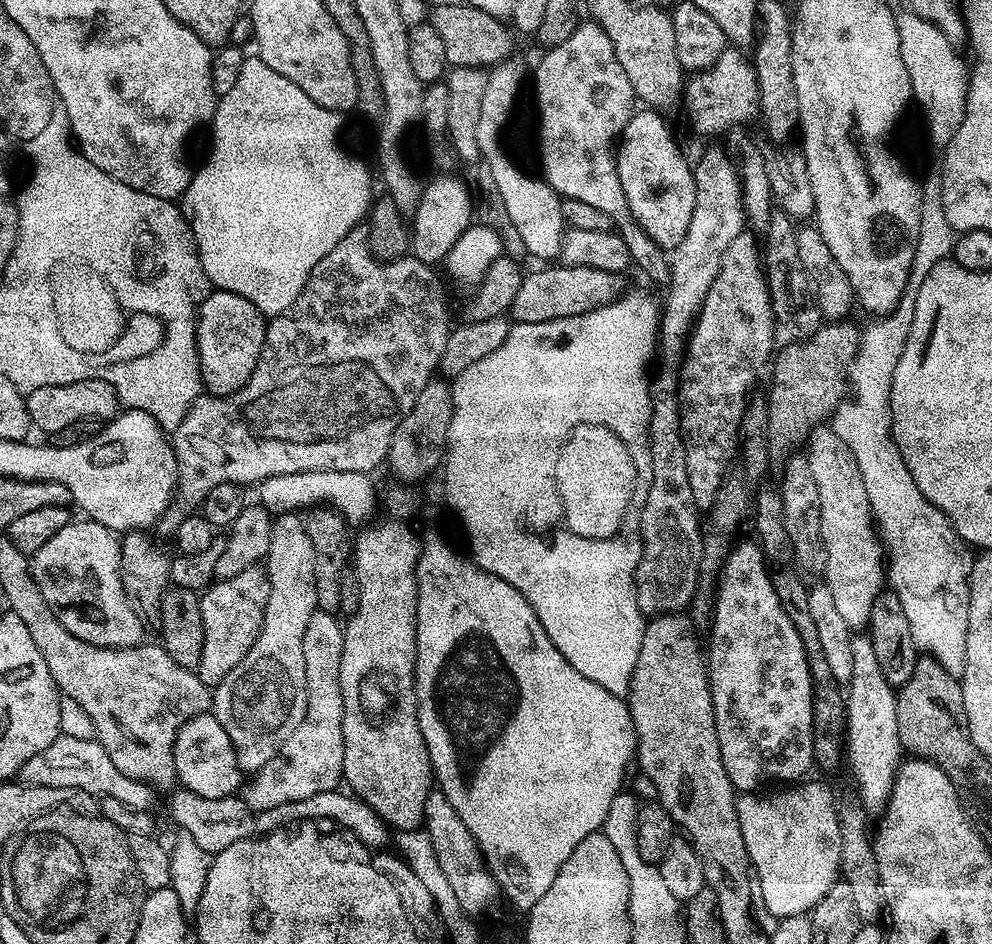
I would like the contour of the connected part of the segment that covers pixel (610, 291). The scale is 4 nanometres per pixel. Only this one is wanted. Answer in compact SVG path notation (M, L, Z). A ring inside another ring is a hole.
M562 263L540 266L537 272L529 271L522 286L518 286L518 295L514 297L510 309L511 319L517 324L550 322L552 319L593 312L596 308L606 306L623 296L629 287L628 278L622 272L594 270L590 266L570 266Z

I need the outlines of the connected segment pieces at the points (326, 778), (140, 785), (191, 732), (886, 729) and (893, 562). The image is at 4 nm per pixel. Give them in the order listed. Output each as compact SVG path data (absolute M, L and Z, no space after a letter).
M319 610L310 614L310 622L306 622L306 634L302 634L302 655L306 657L306 714L302 718L302 722L298 722L298 726L294 726L294 734L290 734L290 738L286 738L282 742L282 746L278 750L278 754L274 754L274 758L270 758L270 762L266 762L266 766L262 766L251 777L252 780L243 785L242 798L248 803L255 812L262 810L274 810L274 806L286 806L290 802L298 802L302 798L310 798L310 794L322 794L323 792L334 792L341 787L342 777L344 774L344 739L342 738L342 714L344 707L342 706L342 686L340 685L340 667L342 666L342 646L344 645L344 629L341 621L336 621L337 617L330 612L321 612Z
M63 734L54 742L50 742L50 746L46 746L46 750L34 754L34 758L30 758L30 762L26 762L26 766L20 768L18 780L19 783L26 786L77 788L86 790L97 798L106 796L118 798L118 802L139 812L148 812L151 809L152 795L154 795L152 785L122 774L122 770L118 770L118 766L114 766L114 762L110 762L110 754L106 754L106 750L100 745L99 740L70 738Z
M211 711L192 716L178 730L174 742L174 766L179 787L202 794L202 798L226 798L241 791L242 773L230 734L222 730L222 722L218 722Z
M853 635L850 659L854 674L846 685L846 764L852 767L852 776L860 787L858 799L864 809L869 814L880 814L888 805L896 769L902 763L896 709L897 689L886 682L886 674L882 674L882 666L878 666L871 635Z
M906 287L892 312L887 316L873 319L873 324L861 331L860 345L856 351L852 369L848 371L850 398L845 399L844 403L836 407L830 426L838 434L838 438L846 442L850 454L854 454L854 462L858 462L858 470L866 486L866 498L870 502L872 518L886 553L886 580L891 591L898 594L898 602L902 602L902 611L905 612L906 619L910 621L910 634L914 638L917 649L921 653L933 656L949 674L959 677L964 671L966 658L966 630L970 618L968 579L972 573L974 556L969 545L965 544L953 530L952 523L944 517L940 507L931 504L926 494L918 490L918 482L914 482L910 470L906 470L906 462L902 462L902 454L892 437L890 386L894 378L894 370L898 366L898 358L902 358L902 350L906 346L906 338L914 322L915 301L916 288Z

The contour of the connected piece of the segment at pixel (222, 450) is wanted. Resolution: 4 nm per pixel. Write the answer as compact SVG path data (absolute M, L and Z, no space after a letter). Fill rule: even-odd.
M357 226L348 231L346 238L342 238L342 242L338 242L338 246L334 246L334 250L330 250L330 254L326 254L326 258L322 258L318 266L314 266L314 270L308 275L306 286L298 294L295 302L281 316L273 316L267 321L264 349L258 358L258 366L254 374L250 374L246 386L229 396L211 394L197 396L196 401L189 406L188 412L182 418L182 422L170 433L178 466L176 483L178 495L160 517L158 528L168 534L175 533L177 526L190 514L190 510L199 509L203 505L206 494L210 494L210 490L214 490L214 486L219 484L255 486L261 480L274 478L278 474L298 474L310 470L375 473L375 468L379 464L383 465L388 459L390 438L394 438L394 430L398 430L398 422L402 422L402 418L410 414L414 406L414 398L418 398L418 394L422 394L429 380L433 379L434 373L440 367L440 359L444 357L446 351L446 338L450 331L448 304L444 301L444 288L436 277L436 271L433 265L423 264L411 254L405 254L398 260L380 260L372 254L367 227Z

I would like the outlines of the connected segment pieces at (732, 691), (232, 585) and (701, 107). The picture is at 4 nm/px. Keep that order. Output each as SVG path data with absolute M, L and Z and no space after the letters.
M749 539L750 541L742 540L733 543L728 559L724 561L724 567L720 569L716 581L716 599L710 617L712 637L706 640L706 671L708 673L708 686L712 689L712 705L714 706L714 718L718 730L720 753L722 754L722 766L726 766L726 774L730 778L732 787L740 794L775 785L772 784L775 780L784 780L780 782L803 781L809 775L807 772L814 768L816 758L814 754L814 706L812 705L814 685L812 671L808 665L808 652L804 649L804 643L794 626L794 622L790 622L790 614L786 614L786 610L782 610L782 602L778 602L778 594L774 594L770 568L765 561L764 552L760 549L759 543L753 542L751 539Z
M255 566L242 571L242 573L226 578L217 579L205 588L200 596L200 609L202 610L202 658L194 670L197 678L204 684L215 686L246 658L246 650L254 646L258 634L262 630L262 622L266 614L266 606L270 602L270 578L268 569L264 566Z
M728 46L712 66L687 77L682 93L682 109L684 108L685 114L688 115L688 120L692 123L694 131L701 132L704 136L712 136L715 132L724 132L727 128L734 127L735 124L744 124L747 120L755 121L757 119L760 110L758 78L749 57L743 56L740 52L743 51Z

